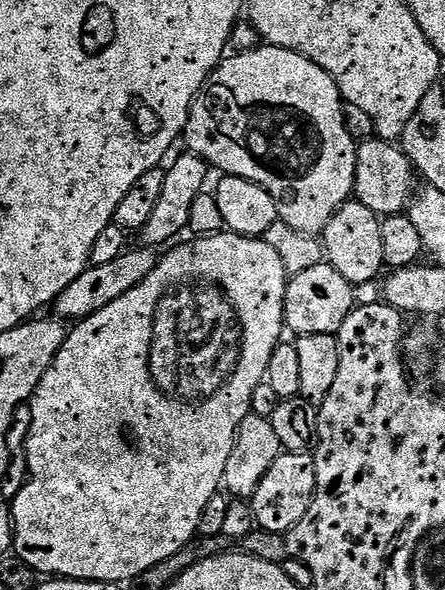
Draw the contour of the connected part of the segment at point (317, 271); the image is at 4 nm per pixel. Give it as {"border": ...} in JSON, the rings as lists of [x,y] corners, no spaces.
{"border":[[[322,262],[288,279],[283,307],[283,323],[286,331],[295,332],[296,337],[309,334],[335,336],[341,322],[349,318],[349,314],[356,306],[352,284],[345,278],[341,278],[341,274],[337,274],[337,270],[333,270],[331,264]]]}

